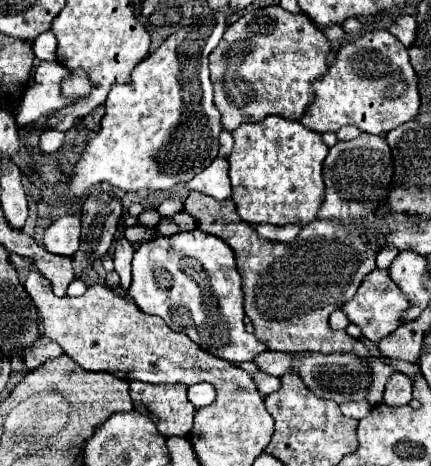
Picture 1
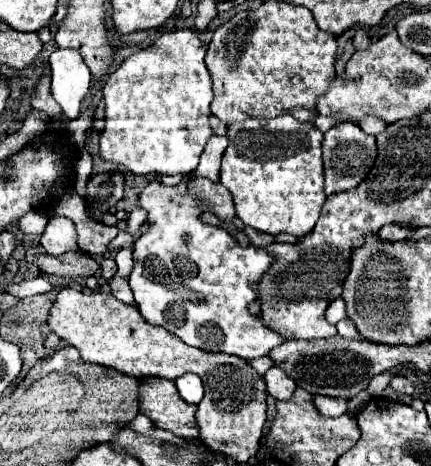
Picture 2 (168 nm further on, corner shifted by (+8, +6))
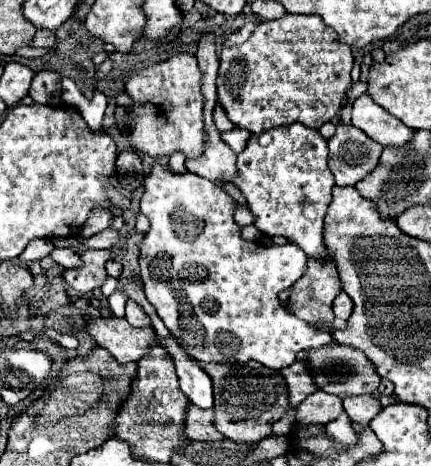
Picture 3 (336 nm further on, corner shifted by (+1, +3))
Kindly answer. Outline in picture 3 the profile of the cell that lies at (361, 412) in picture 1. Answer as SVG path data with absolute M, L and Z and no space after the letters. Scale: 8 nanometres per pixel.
M317 389L311 397L307 397L295 409L295 423L309 427L309 425L325 425L333 421L343 411L343 403L337 395L329 395Z

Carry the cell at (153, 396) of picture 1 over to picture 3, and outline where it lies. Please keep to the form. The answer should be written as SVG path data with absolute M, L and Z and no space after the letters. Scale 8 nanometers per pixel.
M189 405L185 421L187 437L193 441L223 441L225 435L215 429L213 421L215 421L213 409L199 409L195 405Z

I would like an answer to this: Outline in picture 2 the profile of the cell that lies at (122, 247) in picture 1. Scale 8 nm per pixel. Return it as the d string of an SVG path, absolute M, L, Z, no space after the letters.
M114 276L112 280L108 280L108 286L112 290L112 296L116 296L120 302L126 302L126 304L132 304L132 290L128 286L128 280L122 278L122 276Z

